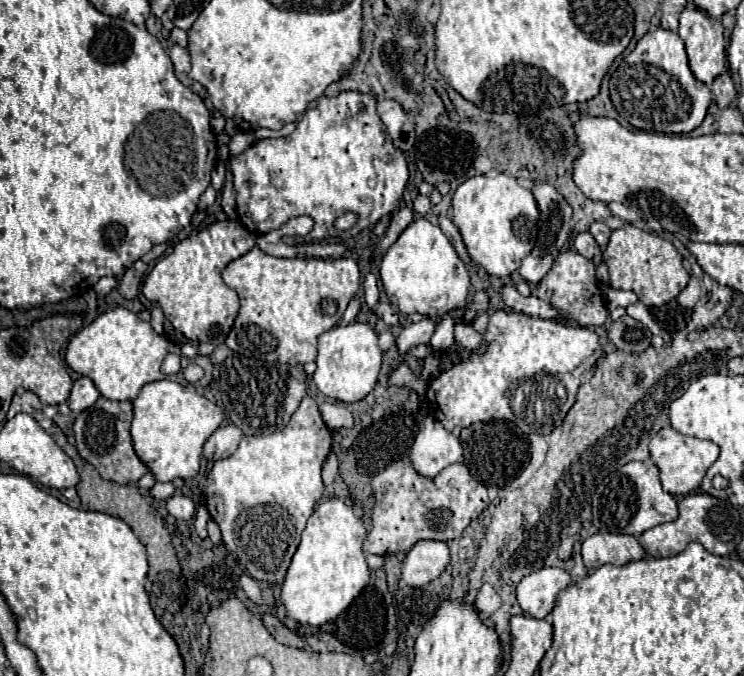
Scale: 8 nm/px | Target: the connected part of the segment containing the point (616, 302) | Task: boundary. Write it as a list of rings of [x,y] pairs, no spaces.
[[[609,289],[607,291],[607,305],[609,307],[627,307],[629,303],[627,301],[637,301],[635,293],[631,291],[617,291],[617,289]]]

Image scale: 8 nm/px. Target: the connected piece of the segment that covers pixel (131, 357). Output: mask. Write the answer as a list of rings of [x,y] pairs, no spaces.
[[[115,307],[73,335],[65,351],[65,361],[75,373],[89,377],[103,397],[111,401],[133,401],[143,385],[165,377],[161,363],[169,353],[181,351],[163,335],[157,335],[153,327],[133,311]]]

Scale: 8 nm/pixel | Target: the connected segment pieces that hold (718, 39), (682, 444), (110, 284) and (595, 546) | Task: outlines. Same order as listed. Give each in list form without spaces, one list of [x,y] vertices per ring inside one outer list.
[[[685,7],[679,15],[679,37],[685,41],[689,65],[693,75],[703,81],[705,85],[711,85],[711,81],[727,71],[727,53],[725,53],[725,37],[723,37],[723,25],[709,17],[705,11],[697,7]]]
[[[665,425],[649,443],[649,453],[653,463],[659,467],[663,489],[671,495],[687,495],[701,487],[701,481],[707,473],[707,469],[715,463],[719,457],[719,447],[713,441],[687,437],[675,431],[671,425]]]
[[[102,277],[94,286],[93,289],[98,295],[106,296],[117,285],[115,278]]]
[[[595,533],[583,541],[581,549],[583,561],[589,569],[601,565],[621,567],[627,561],[643,559],[647,553],[633,535],[615,535],[615,533]]]

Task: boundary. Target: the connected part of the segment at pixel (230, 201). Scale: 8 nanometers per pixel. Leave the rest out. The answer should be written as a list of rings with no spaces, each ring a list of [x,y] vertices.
[[[225,183],[223,193],[221,193],[221,207],[227,213],[229,219],[237,219],[235,213],[235,191],[233,191],[233,183]]]

